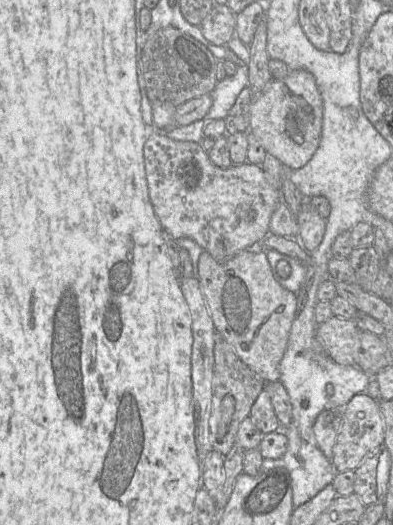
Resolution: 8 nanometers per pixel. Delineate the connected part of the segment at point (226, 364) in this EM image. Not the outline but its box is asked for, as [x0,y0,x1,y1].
[209,330,266,456]

